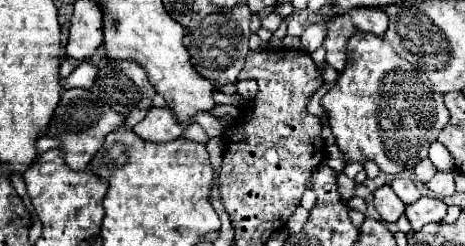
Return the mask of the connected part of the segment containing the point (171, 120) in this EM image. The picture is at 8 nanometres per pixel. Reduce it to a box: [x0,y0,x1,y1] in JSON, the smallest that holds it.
[133,108,183,142]

